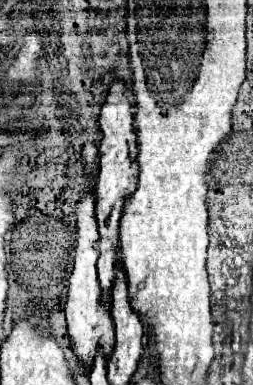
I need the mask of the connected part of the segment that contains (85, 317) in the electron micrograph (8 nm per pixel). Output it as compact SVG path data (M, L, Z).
M90 189L82 191L82 199L76 203L76 231L78 231L78 239L76 239L76 247L74 247L72 273L68 277L66 321L68 321L68 333L72 339L72 347L78 355L78 359L82 359L86 363L86 367L90 367L98 345L102 345L106 355L112 353L112 345L114 345L114 325L112 325L110 301L104 299L104 291L98 281L98 269L96 269L98 253L94 251L94 243L98 241L98 227L94 221L94 195Z

